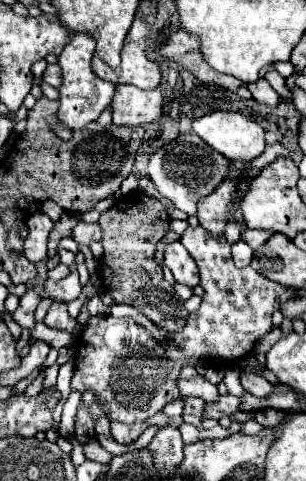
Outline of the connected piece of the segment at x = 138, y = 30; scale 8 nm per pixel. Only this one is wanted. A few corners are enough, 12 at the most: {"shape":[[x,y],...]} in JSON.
{"shape":[[134,18],[112,70],[92,58],[98,78],[152,90],[160,66],[146,56],[148,26]]}

